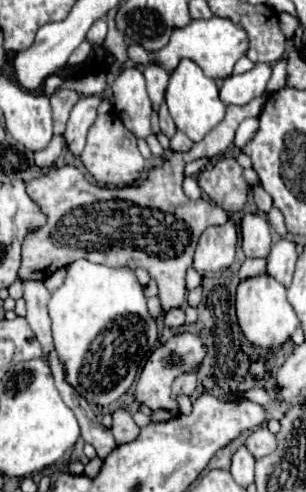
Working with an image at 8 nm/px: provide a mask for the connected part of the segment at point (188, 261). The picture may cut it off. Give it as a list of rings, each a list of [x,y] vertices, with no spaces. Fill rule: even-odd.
[[[268,95],[256,97],[244,107],[228,105],[226,117],[188,153],[172,153],[162,165],[150,167],[146,181],[136,187],[98,187],[92,185],[78,167],[52,167],[44,175],[26,183],[28,195],[46,215],[46,225],[28,231],[22,243],[20,277],[46,279],[56,269],[76,259],[102,265],[142,267],[158,283],[162,309],[180,307],[186,301],[184,275],[192,265],[192,255],[200,233],[210,225],[224,225],[228,215],[214,201],[192,201],[182,191],[184,165],[198,157],[222,153],[234,139],[236,127],[246,117],[258,117]]]

